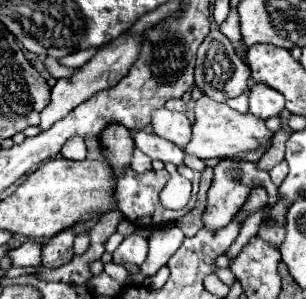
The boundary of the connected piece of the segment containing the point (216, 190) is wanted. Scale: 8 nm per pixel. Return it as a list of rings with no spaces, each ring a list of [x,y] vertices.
[[[222,159],[216,167],[214,167],[214,179],[208,191],[208,205],[206,205],[206,213],[204,213],[204,225],[210,229],[220,229],[224,225],[228,225],[230,217],[236,213],[236,209],[240,209],[244,204],[246,197],[249,195],[250,189],[254,185],[264,185],[268,189],[268,205],[274,205],[278,199],[277,186],[272,183],[270,175],[262,169],[258,169],[256,163],[250,161],[236,161],[236,159]]]

